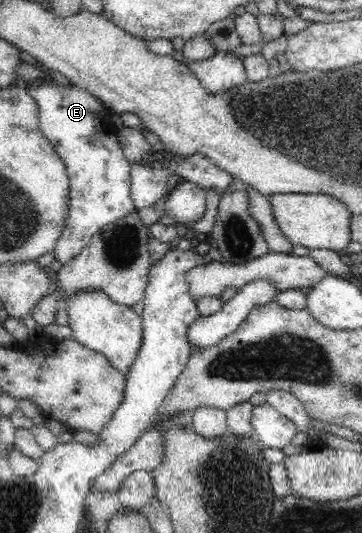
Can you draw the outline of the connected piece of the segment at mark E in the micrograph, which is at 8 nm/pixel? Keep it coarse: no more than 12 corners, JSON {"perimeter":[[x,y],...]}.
{"perimeter":[[34,79],[70,179],[64,266],[137,211],[132,163],[96,95]]}

